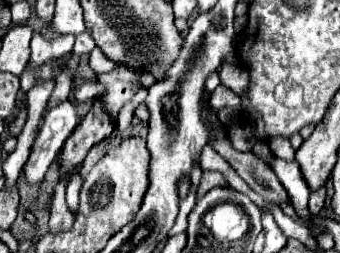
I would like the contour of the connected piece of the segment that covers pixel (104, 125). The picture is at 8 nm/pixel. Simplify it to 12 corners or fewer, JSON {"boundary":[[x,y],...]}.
{"boundary":[[94,102],[62,148],[60,174],[76,172],[88,150],[116,128]]}

